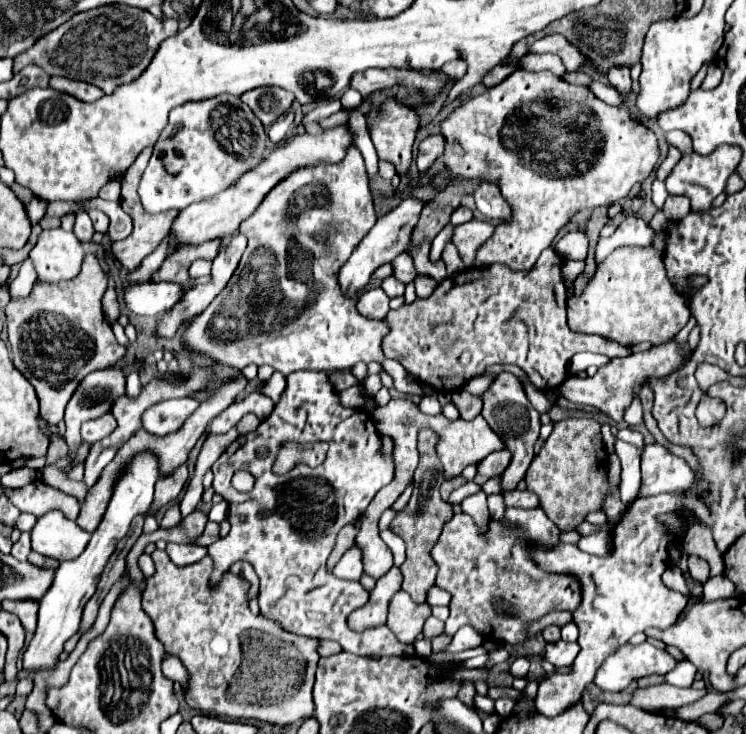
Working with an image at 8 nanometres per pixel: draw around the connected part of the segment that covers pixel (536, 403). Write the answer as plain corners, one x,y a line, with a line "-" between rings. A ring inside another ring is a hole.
520,380
520,382
522,382
522,386
524,386
524,392
526,392
526,396
528,396
530,404
532,404
540,414
548,412
548,410
554,406
554,400
550,400
544,392
540,392
540,390
532,388
532,384
528,384
526,380

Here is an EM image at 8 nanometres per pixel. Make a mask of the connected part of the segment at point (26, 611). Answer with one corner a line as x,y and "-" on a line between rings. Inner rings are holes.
4,600
1,603
6,612
12,612
20,618
26,632
35,633
38,615
38,602
36,600

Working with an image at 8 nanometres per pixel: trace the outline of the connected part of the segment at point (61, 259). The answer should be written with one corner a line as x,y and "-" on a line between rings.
52,228
52,230
42,230
36,246
30,252
30,258
34,260
38,280
42,280
42,282
62,282
62,280
74,278
80,272
80,266
82,266
82,260
84,260
84,248
72,232
64,232
62,228

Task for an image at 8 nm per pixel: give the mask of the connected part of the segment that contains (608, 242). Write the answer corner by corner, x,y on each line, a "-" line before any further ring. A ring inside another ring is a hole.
626,216
610,238
600,238
596,246
596,262
604,260
619,246
650,246
656,232
638,216

